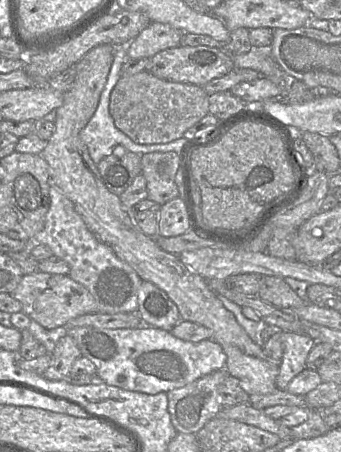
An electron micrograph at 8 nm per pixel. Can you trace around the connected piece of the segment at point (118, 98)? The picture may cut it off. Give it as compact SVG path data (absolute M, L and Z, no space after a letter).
M145 70L131 76L120 76L110 95L109 113L116 128L135 143L168 143L183 137L186 130L209 113L208 97L202 86L167 81Z

